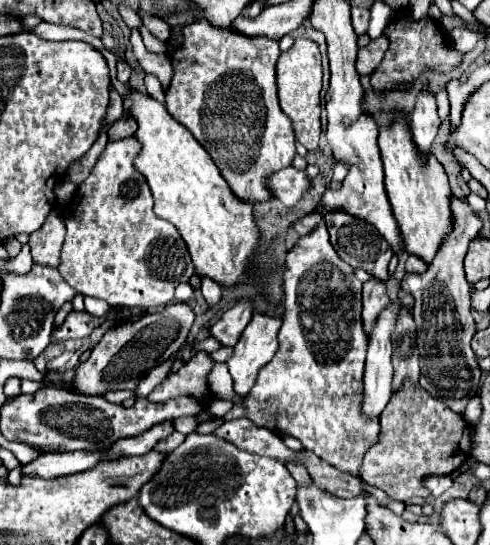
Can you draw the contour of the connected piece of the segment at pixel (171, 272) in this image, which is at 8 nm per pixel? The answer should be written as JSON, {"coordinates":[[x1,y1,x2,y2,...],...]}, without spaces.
{"coordinates":[[135,138,109,142,93,166,89,178,79,184,65,218,67,234,61,250,59,272,79,294,101,298,109,306,139,306,147,310,169,304,173,300,175,286,181,282,181,276,183,282,189,282,189,278,195,274,195,268,177,228,153,214,151,190,145,178,133,168,133,158,137,156,135,152,139,152,139,142]]}

